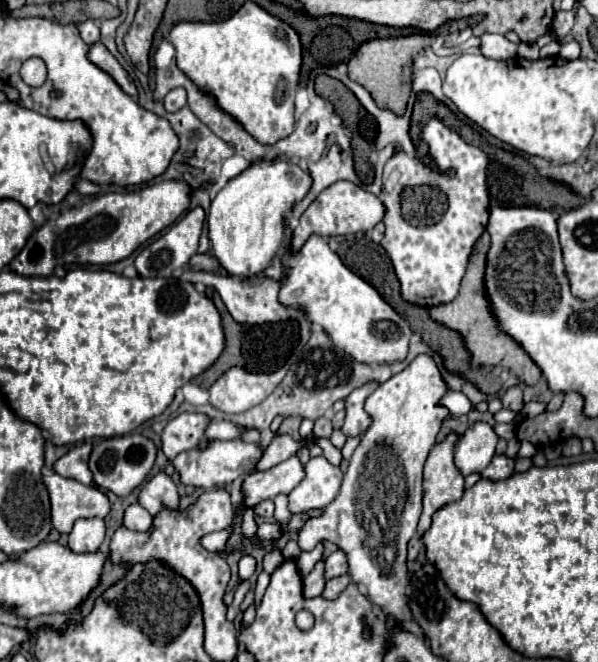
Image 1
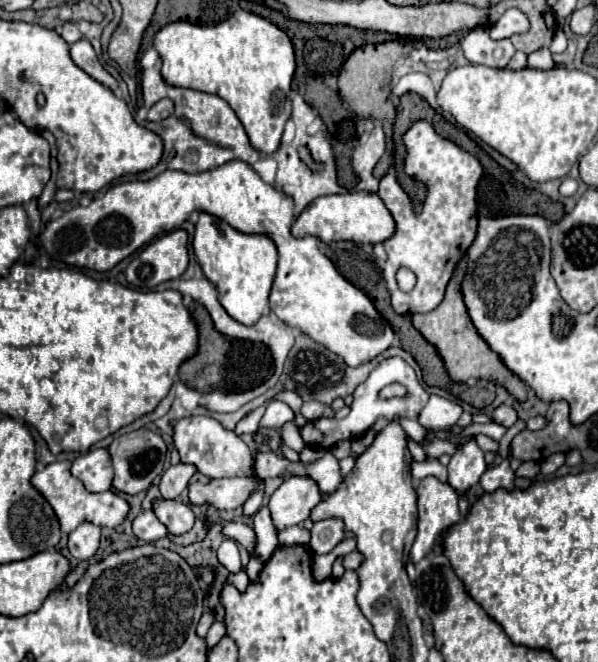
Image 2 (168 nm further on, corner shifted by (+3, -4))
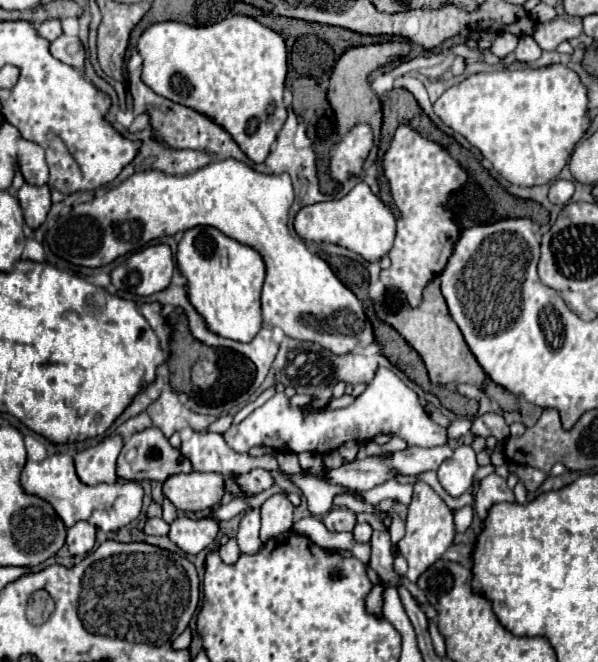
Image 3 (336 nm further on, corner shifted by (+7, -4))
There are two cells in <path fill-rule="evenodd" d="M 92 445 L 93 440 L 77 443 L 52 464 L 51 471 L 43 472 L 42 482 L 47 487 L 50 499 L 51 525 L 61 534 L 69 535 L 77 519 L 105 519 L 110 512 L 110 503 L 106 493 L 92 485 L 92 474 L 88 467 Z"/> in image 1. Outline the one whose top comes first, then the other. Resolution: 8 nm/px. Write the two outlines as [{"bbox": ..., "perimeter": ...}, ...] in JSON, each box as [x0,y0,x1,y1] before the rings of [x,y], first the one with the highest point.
[{"bbox":[52,440,93,485],"perimeter":[[[93,440],[82,441],[72,446],[69,452],[63,454],[52,464],[52,471],[63,478],[77,480],[80,484],[92,485],[92,474],[88,467],[92,445]]]},{"bbox":[42,470,110,535],"perimeter":[[[52,470],[43,472],[42,482],[50,499],[52,528],[61,534],[69,535],[77,519],[105,519],[110,512],[106,493],[95,485],[80,484]]]}]

